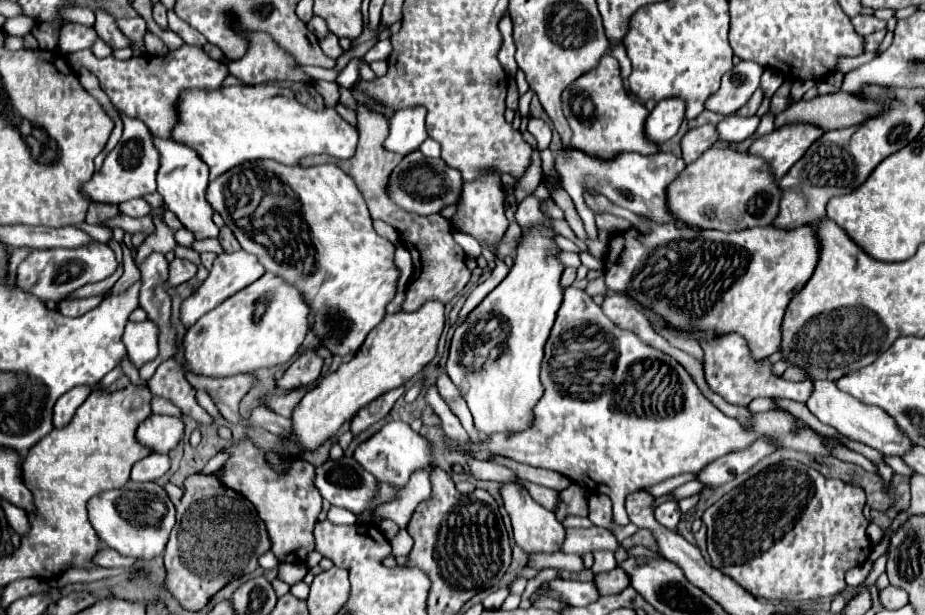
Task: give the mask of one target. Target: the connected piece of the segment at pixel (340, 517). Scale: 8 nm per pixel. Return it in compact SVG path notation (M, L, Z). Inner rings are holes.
M332 506L328 510L328 520L332 520L334 524L356 524L358 522L358 516L350 510L344 510L340 506Z

